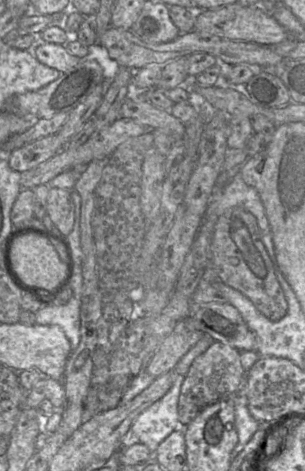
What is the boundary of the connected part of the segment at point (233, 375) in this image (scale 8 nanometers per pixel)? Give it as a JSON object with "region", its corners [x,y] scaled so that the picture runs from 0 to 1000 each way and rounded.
{"region":[[[698,730],[652,754],[620,779],[593,820],[584,851],[590,907],[610,907],[675,864],[741,841],[767,841],[800,800],[787,747],[741,730]]]}

